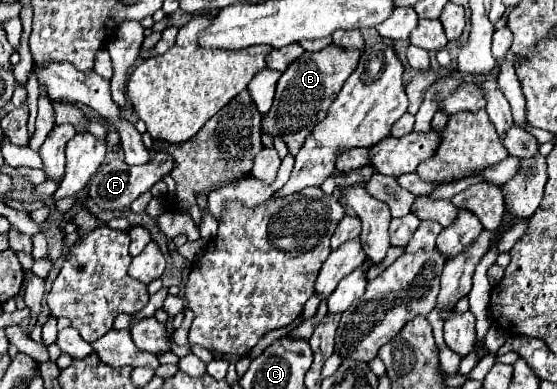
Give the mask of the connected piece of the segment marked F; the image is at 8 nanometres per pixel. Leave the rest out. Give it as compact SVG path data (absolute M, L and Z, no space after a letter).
M149 133L143 135L143 143L145 143L147 149L155 151L155 157L153 157L151 163L139 165L139 167L131 167L131 165L127 165L127 163L121 161L121 159L113 159L113 161L109 161L107 165L99 167L99 171L91 177L91 181L89 181L89 197L91 197L99 207L103 207L103 209L123 209L123 207L129 209L129 205L131 205L141 193L147 193L157 181L161 181L165 175L171 173L171 169L173 169L173 157L171 157L169 153L165 153L165 151L157 151Z

